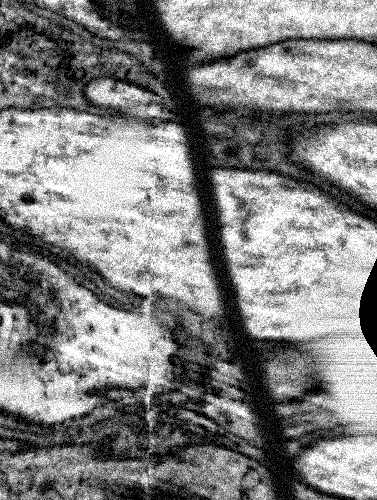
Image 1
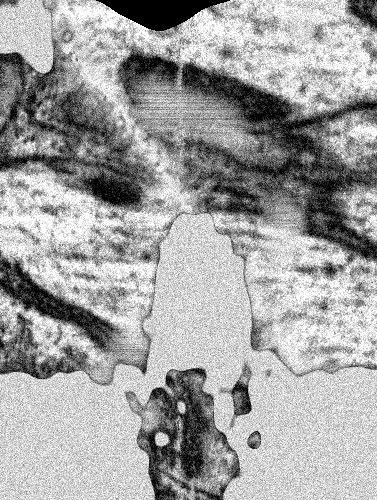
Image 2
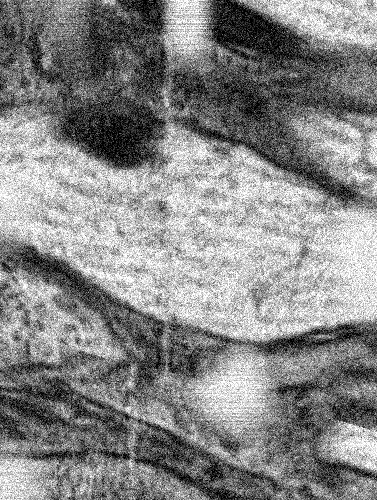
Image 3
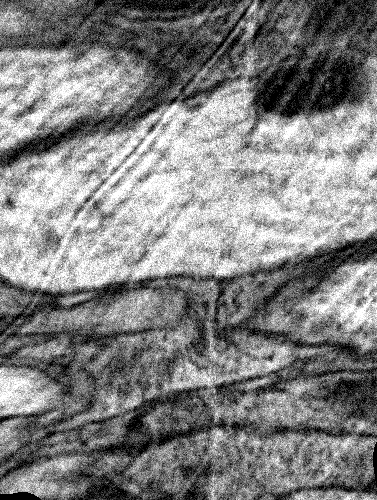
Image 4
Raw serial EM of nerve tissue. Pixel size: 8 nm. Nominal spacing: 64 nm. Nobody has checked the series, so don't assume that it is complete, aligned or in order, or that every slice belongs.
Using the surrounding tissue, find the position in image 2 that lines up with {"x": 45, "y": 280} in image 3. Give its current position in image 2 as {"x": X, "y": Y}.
{"x": 58, "y": 331}

